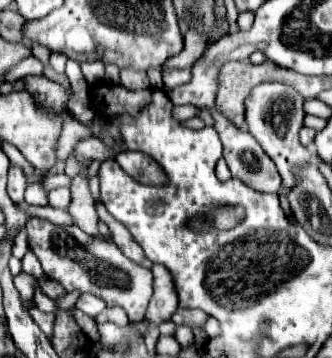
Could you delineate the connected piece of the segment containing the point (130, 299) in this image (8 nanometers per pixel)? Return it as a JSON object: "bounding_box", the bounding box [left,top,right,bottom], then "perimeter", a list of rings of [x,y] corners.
{"bounding_box":[26,218,152,322],"perimeter":[[[32,218],[26,224],[30,248],[38,256],[48,278],[60,282],[66,292],[90,292],[106,302],[106,306],[120,306],[132,322],[140,320],[146,304],[152,298],[152,272],[128,260],[114,242],[90,238],[78,226],[56,226],[48,220]]]}

